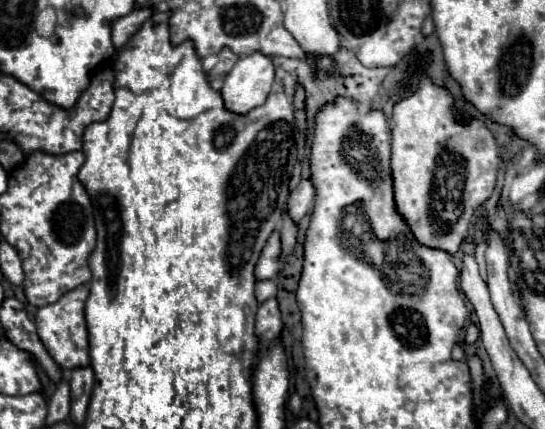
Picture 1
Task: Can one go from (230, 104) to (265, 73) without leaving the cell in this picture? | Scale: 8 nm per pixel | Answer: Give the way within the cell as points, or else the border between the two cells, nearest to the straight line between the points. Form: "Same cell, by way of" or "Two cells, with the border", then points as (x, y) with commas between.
Same cell, by way of (238, 88)

